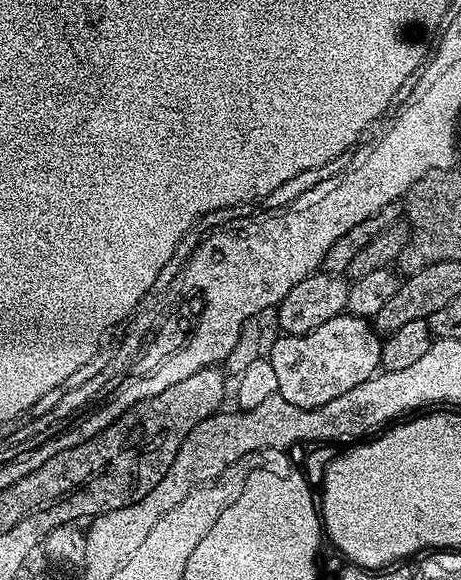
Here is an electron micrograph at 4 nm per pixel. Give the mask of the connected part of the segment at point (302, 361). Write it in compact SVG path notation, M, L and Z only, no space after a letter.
M347 311L338 314L334 319L326 319L322 327L314 327L309 333L280 335L271 342L272 350L267 350L267 361L274 367L275 378L278 379L277 394L286 403L299 409L321 409L330 403L330 399L338 399L346 395L354 387L366 383L376 376L381 368L380 347L381 334L377 333L373 322L367 317L355 317Z

